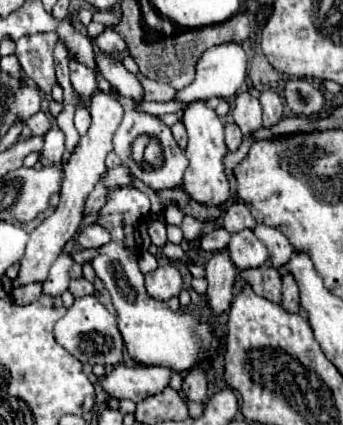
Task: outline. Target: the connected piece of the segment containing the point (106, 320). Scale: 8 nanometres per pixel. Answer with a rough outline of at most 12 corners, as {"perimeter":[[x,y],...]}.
{"perimeter":[[95,294],[77,298],[55,340],[79,362],[115,366],[117,318]]}

